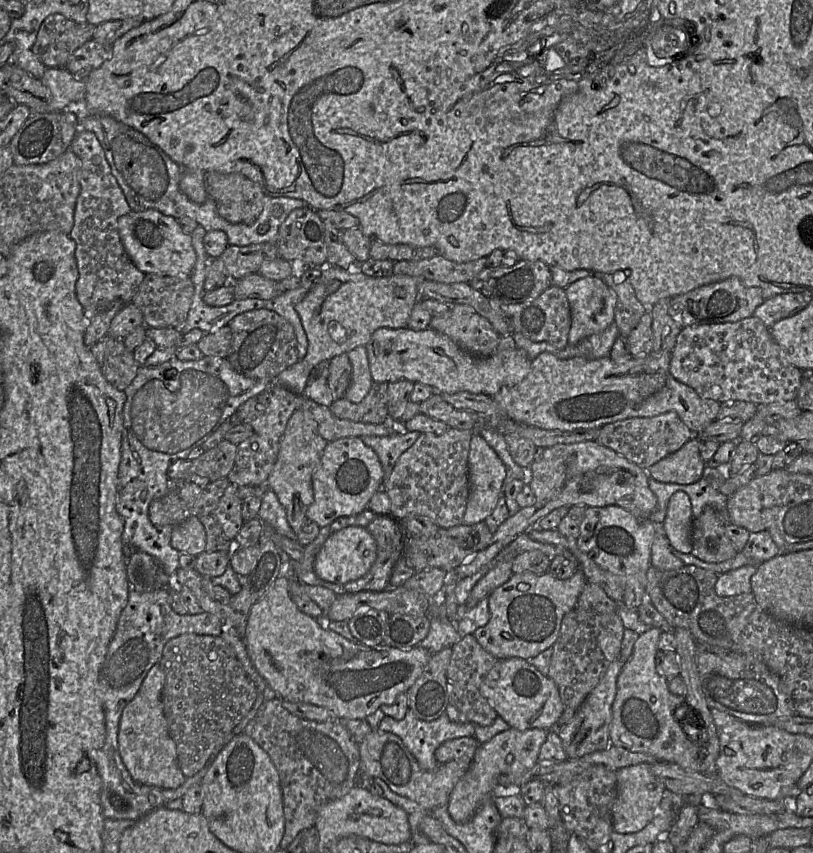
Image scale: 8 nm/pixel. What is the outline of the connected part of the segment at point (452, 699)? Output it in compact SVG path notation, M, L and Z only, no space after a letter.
M474 634L462 637L452 646L452 655L447 668L449 701L445 710L451 721L481 726L489 726L494 722L498 714L488 700L482 696L480 685L498 661L478 643Z

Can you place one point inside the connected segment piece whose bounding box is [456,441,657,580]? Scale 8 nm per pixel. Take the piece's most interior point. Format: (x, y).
(587, 473)

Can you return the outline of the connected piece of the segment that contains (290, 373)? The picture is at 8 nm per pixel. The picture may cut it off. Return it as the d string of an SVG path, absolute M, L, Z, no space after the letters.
M328 265L307 295L295 305L308 339L308 348L303 360L283 370L276 383L301 395L321 363L347 353L358 346L365 346L378 328L407 327L411 312L419 300L418 286L426 279L408 275L371 277L357 268L345 270Z

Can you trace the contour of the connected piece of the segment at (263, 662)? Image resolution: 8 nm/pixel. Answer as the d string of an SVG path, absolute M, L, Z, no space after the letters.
M278 576L270 590L251 606L246 621L244 643L253 666L266 681L268 687L276 693L276 697L293 702L302 702L327 708L331 710L338 719L365 719L367 716L375 712L382 704L392 704L399 694L406 692L413 685L417 678L422 674L433 655L421 646L415 646L408 650L390 647L385 644L376 647L368 647L363 644L354 643L329 629L324 629L318 620L301 612L291 600L289 594L289 579L283 576Z

